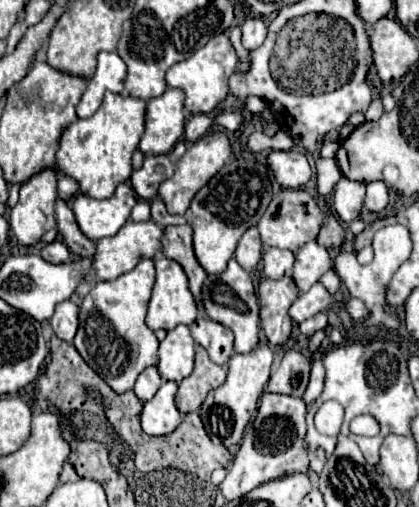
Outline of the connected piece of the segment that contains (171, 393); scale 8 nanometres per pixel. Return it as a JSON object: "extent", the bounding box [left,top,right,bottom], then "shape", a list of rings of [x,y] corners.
{"extent":[141,382,181,436],"shape":[[[163,382],[157,394],[143,404],[141,426],[151,436],[171,434],[181,424],[181,414],[175,406],[175,382]]]}

